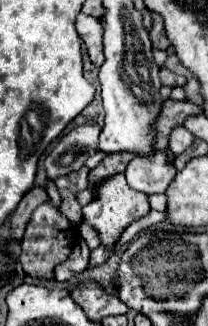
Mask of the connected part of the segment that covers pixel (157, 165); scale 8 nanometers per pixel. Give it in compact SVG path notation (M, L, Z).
M159 150L151 158L133 158L125 170L131 188L145 194L165 192L173 182L177 170L167 164L167 152Z

